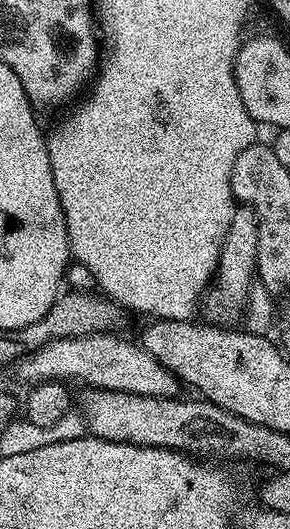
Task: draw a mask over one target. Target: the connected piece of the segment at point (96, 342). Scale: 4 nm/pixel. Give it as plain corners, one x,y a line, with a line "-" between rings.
116,333
83,335
55,339
42,349
31,351
18,364
24,385
47,381
77,379
89,388
101,391
125,391
131,395
149,395
155,399
170,399
181,394
182,384
176,374
162,365
139,342
119,339

